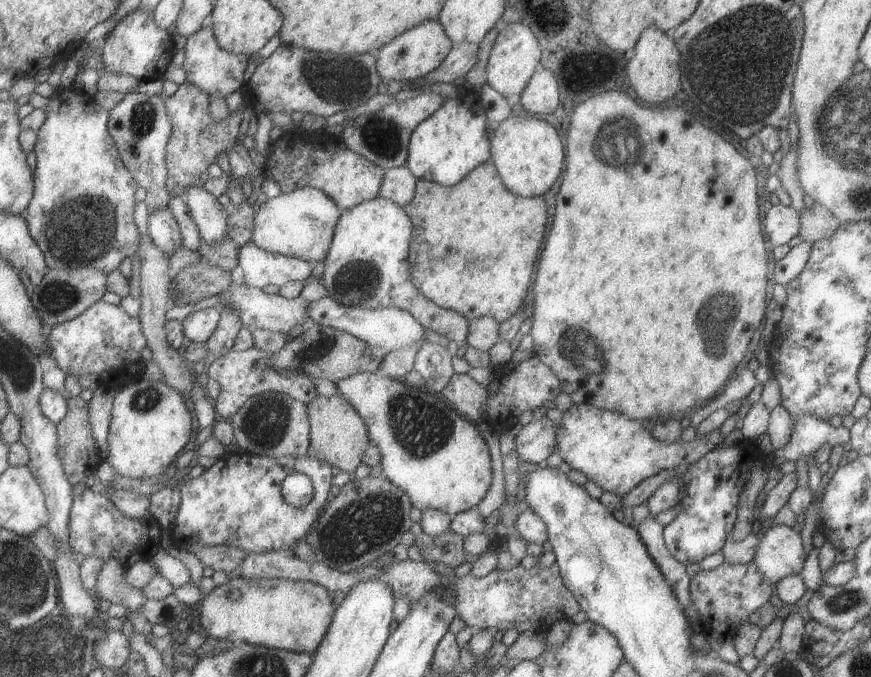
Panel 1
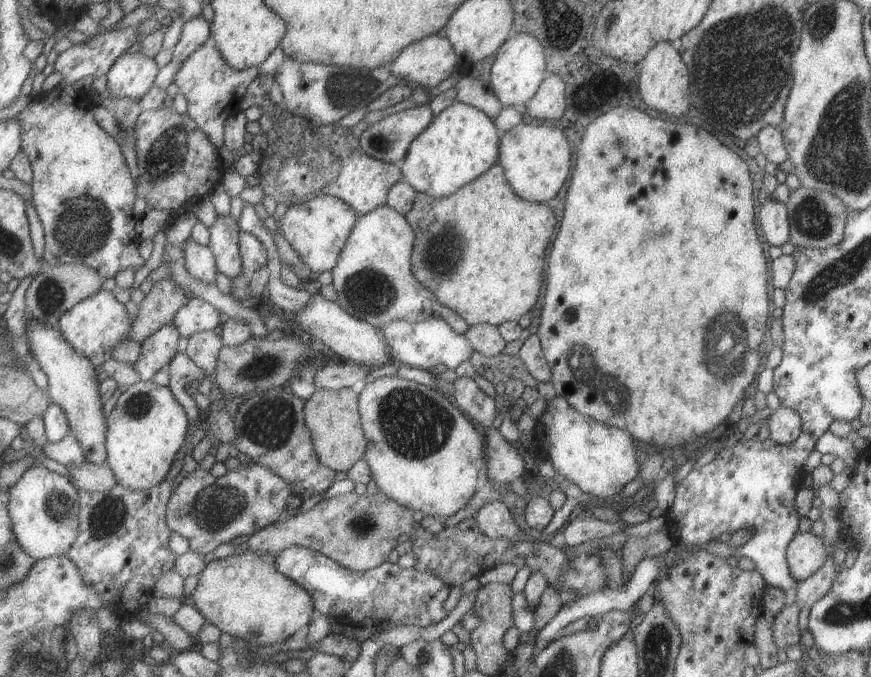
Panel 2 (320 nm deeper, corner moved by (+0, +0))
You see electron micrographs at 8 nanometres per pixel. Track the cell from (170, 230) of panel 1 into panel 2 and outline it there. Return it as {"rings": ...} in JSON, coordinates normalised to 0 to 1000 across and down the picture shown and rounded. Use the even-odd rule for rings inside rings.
{"rings":[[[219,350],[209,363],[214,372],[214,394],[218,406],[235,421],[247,421],[251,399],[245,368],[230,362]]]}

